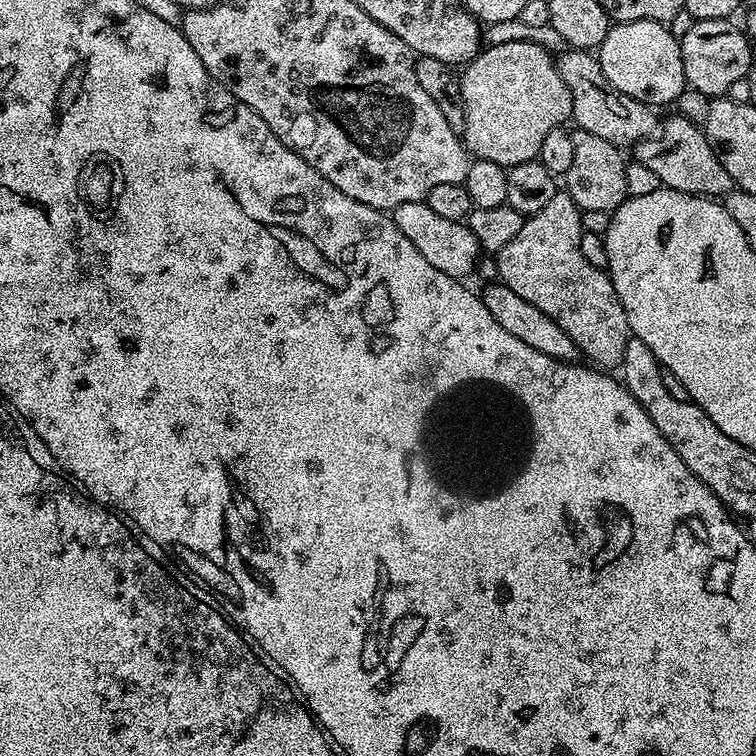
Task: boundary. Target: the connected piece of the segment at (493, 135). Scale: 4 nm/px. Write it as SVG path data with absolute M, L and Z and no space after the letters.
M517 38L502 45L485 47L473 60L463 65L458 79L464 107L462 139L465 148L475 159L498 162L498 166L506 170L537 159L546 134L567 125L572 115L572 95L564 81L563 71L559 67L556 69L551 54L532 40Z

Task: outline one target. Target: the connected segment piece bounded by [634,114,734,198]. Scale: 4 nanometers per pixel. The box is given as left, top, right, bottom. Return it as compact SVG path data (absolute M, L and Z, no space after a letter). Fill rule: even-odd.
M672 114L665 124L663 121L659 125L655 134L635 145L634 152L634 159L658 174L660 183L665 188L709 198L723 198L733 191L730 174L722 170L722 162L718 162L710 142L704 136L703 127L692 124L678 114Z

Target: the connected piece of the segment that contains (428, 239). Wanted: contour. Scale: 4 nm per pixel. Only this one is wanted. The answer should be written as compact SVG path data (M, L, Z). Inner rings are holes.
M424 200L406 202L391 209L390 215L398 230L402 230L406 238L410 238L410 243L418 249L418 254L422 254L422 258L426 258L426 262L430 262L434 270L442 270L442 274L461 282L467 281L467 276L477 271L482 259L482 249L465 221L450 222L450 218L434 214L434 210L430 210Z

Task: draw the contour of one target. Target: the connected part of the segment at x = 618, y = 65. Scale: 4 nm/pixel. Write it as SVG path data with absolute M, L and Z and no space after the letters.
M658 20L613 23L600 43L598 59L606 82L643 104L672 106L685 90L680 42L667 23Z

